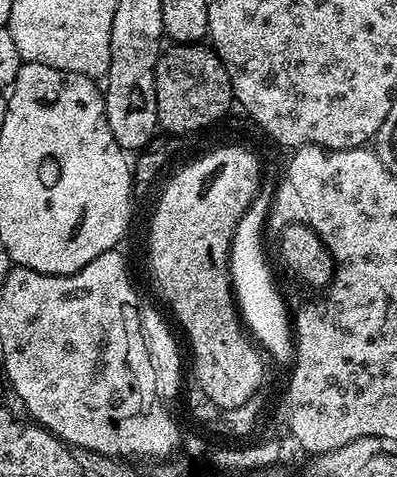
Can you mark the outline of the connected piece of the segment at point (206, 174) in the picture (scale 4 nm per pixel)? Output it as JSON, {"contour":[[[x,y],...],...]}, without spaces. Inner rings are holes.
{"contour":[[[241,145],[213,149],[195,158],[190,165],[183,166],[166,183],[157,201],[157,210],[153,213],[153,222],[149,225],[149,265],[153,268],[153,277],[162,295],[169,300],[169,309],[177,316],[189,340],[189,349],[193,352],[193,373],[197,376],[196,388],[205,392],[207,399],[211,399],[218,410],[246,403],[262,388],[261,380],[265,377],[262,354],[243,324],[229,271],[229,250],[237,230],[237,219],[249,208],[262,184],[261,165],[251,150]]]}

